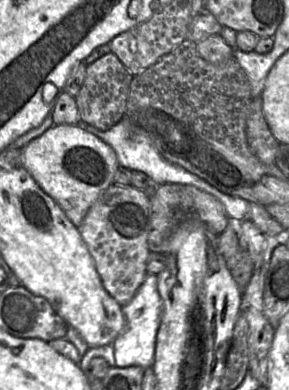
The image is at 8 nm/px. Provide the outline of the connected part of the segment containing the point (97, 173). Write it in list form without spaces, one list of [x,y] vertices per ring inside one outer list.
[[[53,125],[23,147],[22,155],[22,167],[77,228],[101,193],[114,184],[119,167],[113,149],[79,125]]]

